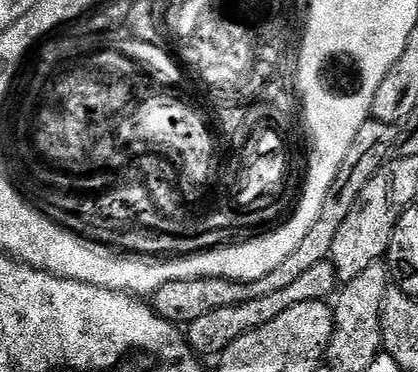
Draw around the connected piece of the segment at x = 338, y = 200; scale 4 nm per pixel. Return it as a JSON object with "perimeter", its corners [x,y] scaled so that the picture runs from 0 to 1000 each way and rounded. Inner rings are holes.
{"perimeter":[[[880,320],[864,352],[854,352],[854,374],[844,374],[844,395],[825,422],[825,438],[797,492],[782,540],[773,548],[758,599],[720,642],[711,675],[663,718],[663,728],[644,728],[634,750],[612,755],[550,755],[536,745],[519,750],[452,750],[450,755],[407,755],[395,772],[368,780],[366,828],[383,852],[421,868],[452,868],[462,858],[481,858],[481,847],[500,847],[500,836],[519,836],[519,825],[557,825],[577,815],[596,815],[596,804],[627,804],[632,793],[653,793],[653,782],[675,782],[696,769],[718,739],[730,739],[758,707],[785,699],[792,685],[797,648],[806,642],[806,621],[825,589],[840,575],[859,538],[859,516],[883,492],[883,481],[923,444],[931,425],[947,409],[957,349],[943,336],[923,336],[916,325]]]}

